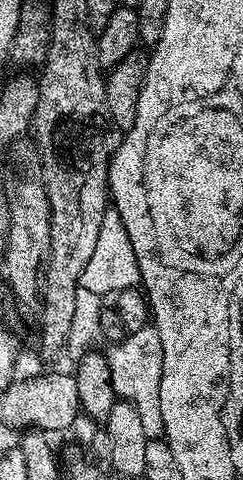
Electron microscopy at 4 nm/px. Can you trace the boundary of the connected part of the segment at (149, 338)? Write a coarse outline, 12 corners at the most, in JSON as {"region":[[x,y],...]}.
{"region":[[153,325],[106,352],[116,396],[148,439],[163,434],[161,337]]}

